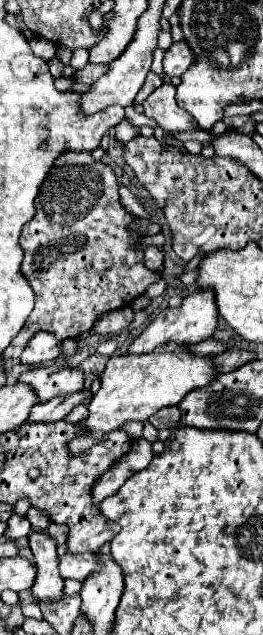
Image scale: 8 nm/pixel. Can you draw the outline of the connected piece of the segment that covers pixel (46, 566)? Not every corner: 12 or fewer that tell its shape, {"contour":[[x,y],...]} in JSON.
{"contour":[[46,530],[30,534],[36,558],[34,598],[64,596],[58,542]]}

